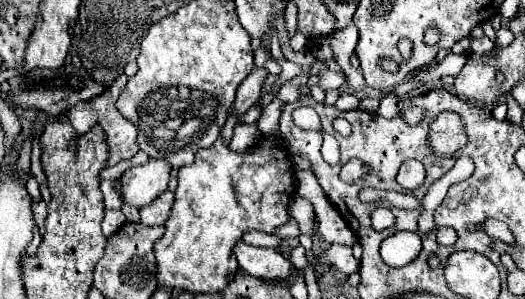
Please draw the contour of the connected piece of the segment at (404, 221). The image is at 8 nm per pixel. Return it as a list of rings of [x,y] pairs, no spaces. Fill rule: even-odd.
[[[392,207],[392,213],[396,215],[396,225],[392,227],[392,233],[396,231],[418,231],[418,225],[416,225],[416,219],[418,215],[422,213],[422,209],[416,209],[416,211],[402,211],[402,209],[394,209]]]

